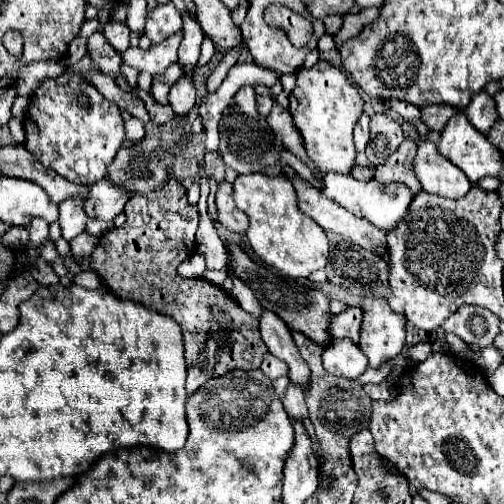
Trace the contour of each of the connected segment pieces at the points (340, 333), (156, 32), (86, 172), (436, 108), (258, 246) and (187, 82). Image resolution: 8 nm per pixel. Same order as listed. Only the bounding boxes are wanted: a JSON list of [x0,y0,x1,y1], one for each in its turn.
[[330,308,364,342],[146,2,182,42],[24,72,124,186],[422,104,462,132],[234,174,328,278],[170,76,196,114]]

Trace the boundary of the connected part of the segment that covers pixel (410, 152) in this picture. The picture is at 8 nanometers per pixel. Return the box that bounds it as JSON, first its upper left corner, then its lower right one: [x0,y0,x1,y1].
[376,140,420,194]

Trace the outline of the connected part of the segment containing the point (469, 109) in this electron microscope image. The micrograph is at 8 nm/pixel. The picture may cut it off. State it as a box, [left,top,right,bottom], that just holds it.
[464,90,498,134]

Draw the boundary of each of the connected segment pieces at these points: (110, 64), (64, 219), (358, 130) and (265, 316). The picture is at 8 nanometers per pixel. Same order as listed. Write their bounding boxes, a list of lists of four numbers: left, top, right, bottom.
[[88,30,122,78],[60,198,86,240],[354,112,370,152],[260,310,310,388]]

